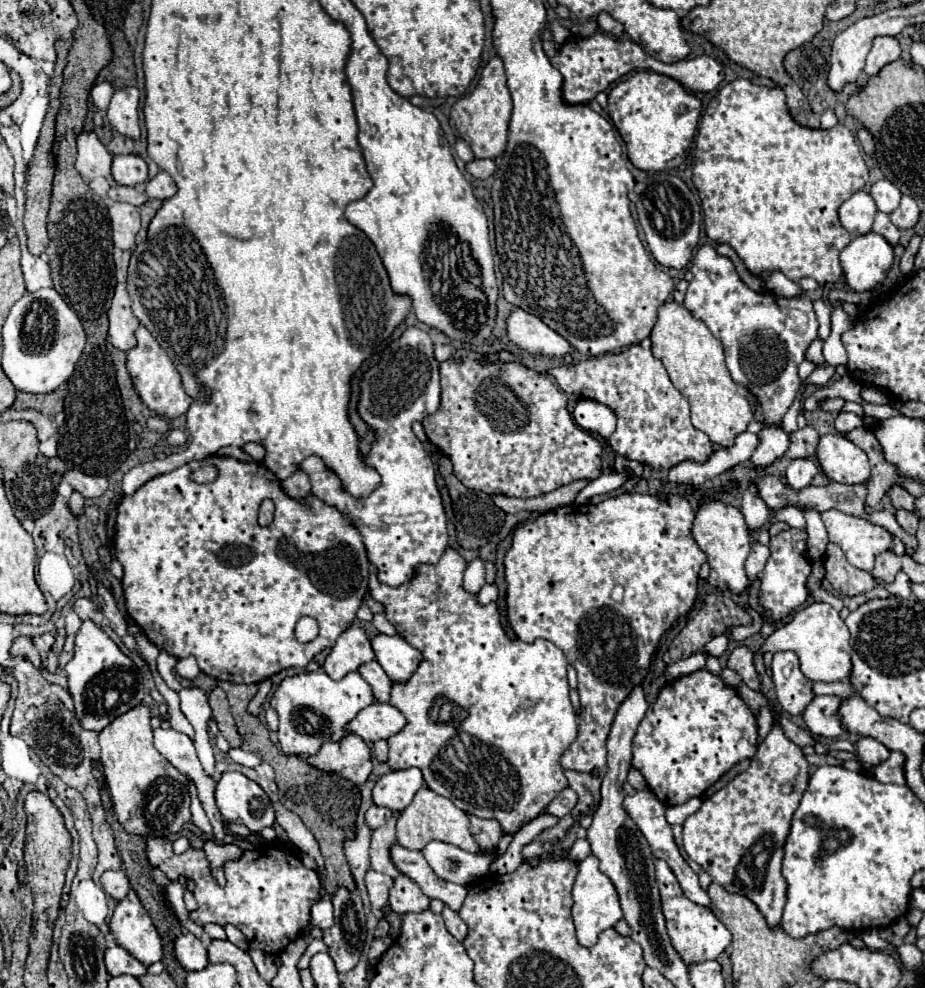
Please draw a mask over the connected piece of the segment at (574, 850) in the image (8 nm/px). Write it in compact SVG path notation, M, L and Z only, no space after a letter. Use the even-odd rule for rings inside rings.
M578 839L574 842L574 846L566 852L568 860L572 858L574 862L580 862L591 854L590 844L586 839Z

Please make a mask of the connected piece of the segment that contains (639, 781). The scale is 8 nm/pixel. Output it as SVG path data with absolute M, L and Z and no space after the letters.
M630 768L630 772L628 772L628 784L630 784L632 788L636 788L636 790L646 790L646 788L648 788L644 776L642 776L636 768Z

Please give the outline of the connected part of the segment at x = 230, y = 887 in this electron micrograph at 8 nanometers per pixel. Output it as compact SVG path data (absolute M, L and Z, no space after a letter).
M150 836L148 838L146 852L148 852L150 864L152 866L158 866L160 870L164 870L170 880L178 880L180 876L194 878L194 882L196 882L194 898L198 902L198 910L196 912L190 912L190 920L194 920L200 926L204 926L208 922L214 922L214 924L220 924L220 926L234 924L246 936L246 940L250 942L250 948L262 950L266 954L278 954L292 940L296 940L298 934L310 924L310 906L312 906L312 902L316 900L316 896L320 892L318 874L314 870L304 868L302 862L296 856L288 856L286 852L282 852L278 848L276 850L274 848L268 848L268 850L250 850L250 852L244 852L240 856L240 860L228 862L224 866L224 872L226 872L226 886L224 888L218 886L214 882L214 878L210 876L210 868L208 868L208 862L206 862L206 854L202 850L188 848L184 854L176 856L172 852L172 844L168 840Z

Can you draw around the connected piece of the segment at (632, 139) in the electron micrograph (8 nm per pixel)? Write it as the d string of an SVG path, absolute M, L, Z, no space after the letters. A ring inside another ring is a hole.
M636 72L610 90L608 112L626 142L630 162L640 170L660 172L692 144L702 114L702 100L670 76L658 72Z

